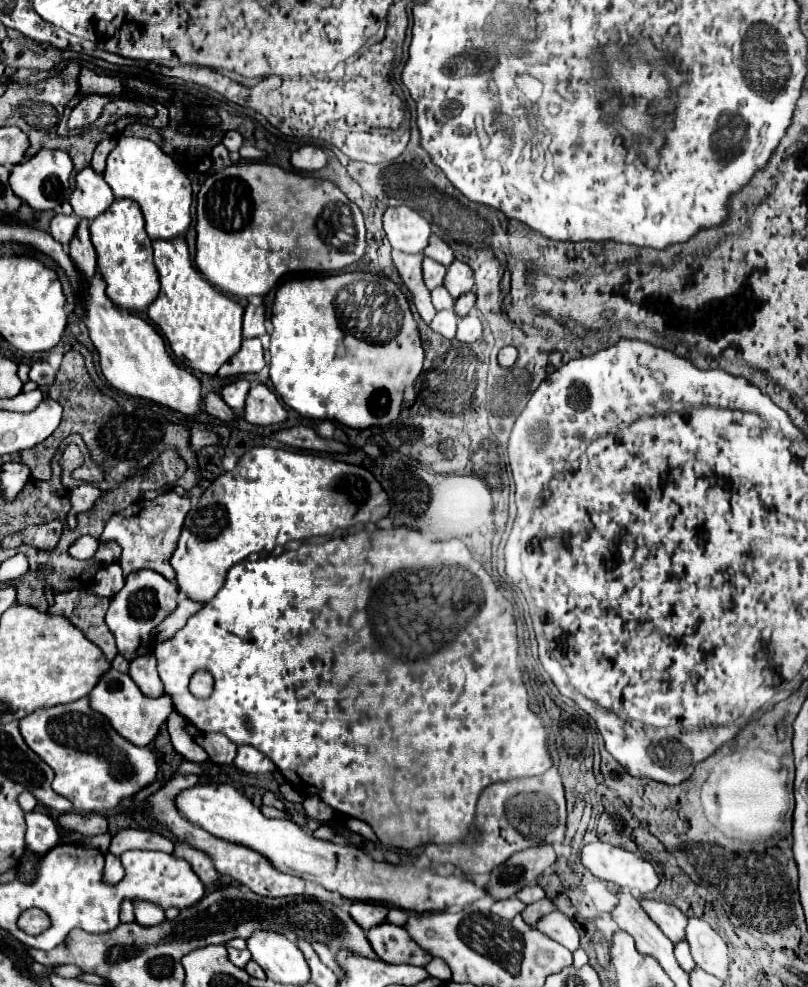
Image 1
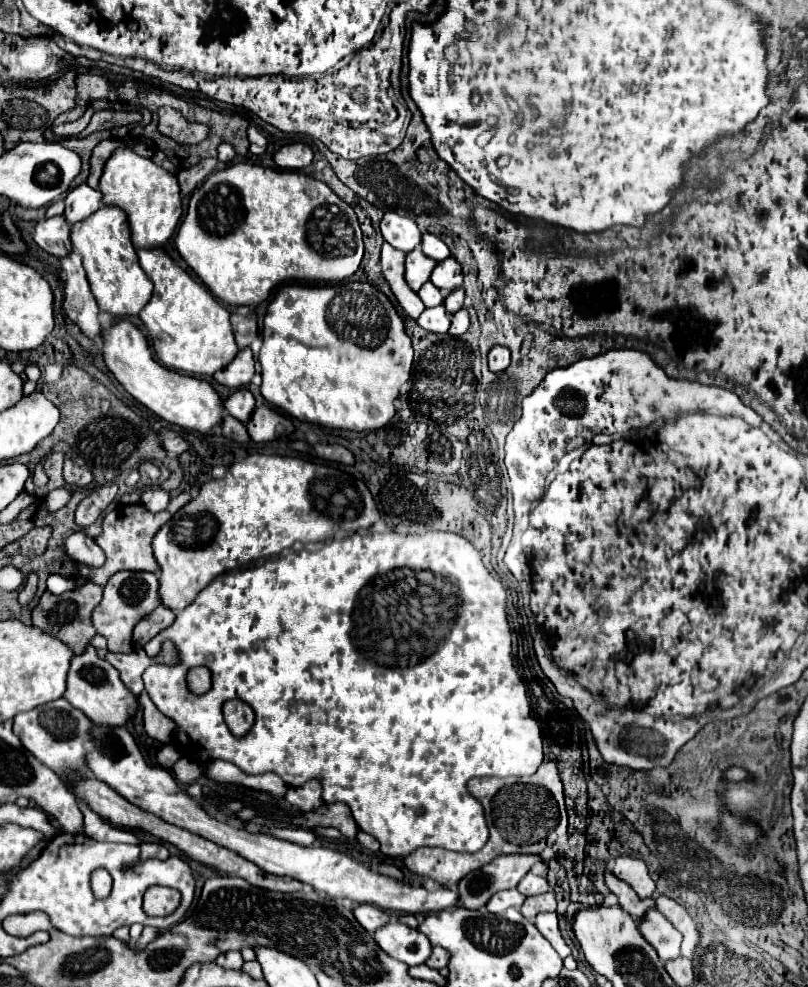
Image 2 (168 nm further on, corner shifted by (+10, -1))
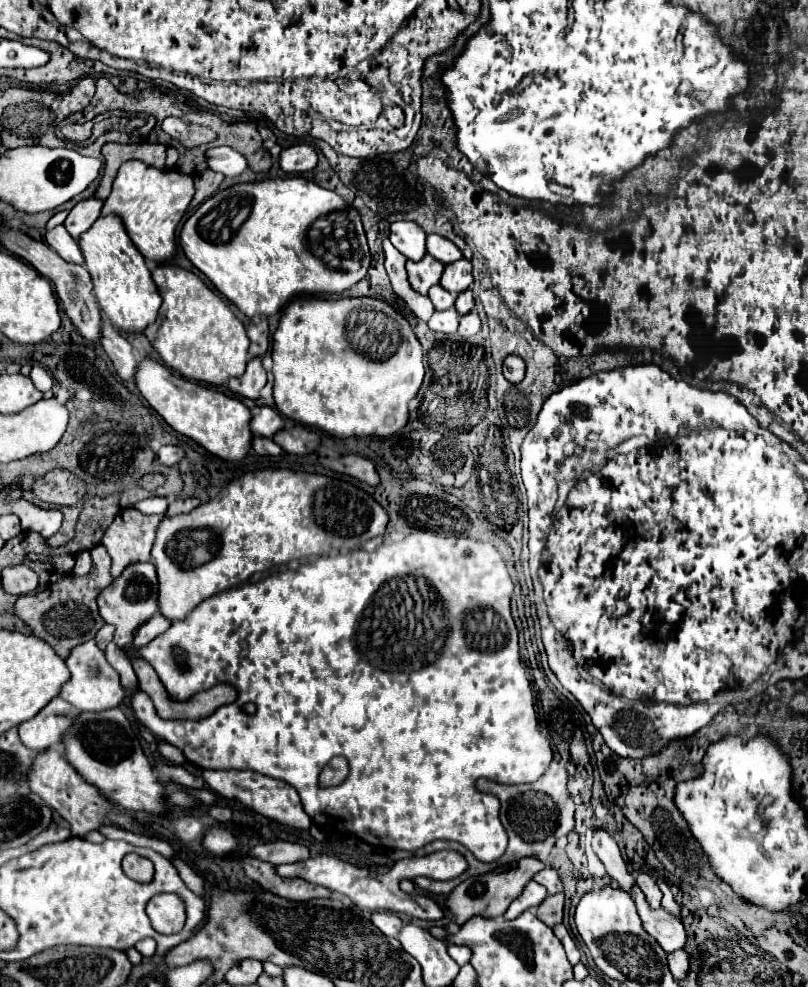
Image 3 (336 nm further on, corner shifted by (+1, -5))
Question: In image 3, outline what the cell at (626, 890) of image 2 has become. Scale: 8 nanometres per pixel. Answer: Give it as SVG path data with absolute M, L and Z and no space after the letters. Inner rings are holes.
M593 831L593 851L595 855L601 859L601 863L605 865L609 877L613 881L617 881L617 885L627 891L633 899L633 885L635 885L635 879L633 875L627 871L627 865L625 861L621 859L621 853L619 853L619 847L617 843L613 841L613 837L605 831Z

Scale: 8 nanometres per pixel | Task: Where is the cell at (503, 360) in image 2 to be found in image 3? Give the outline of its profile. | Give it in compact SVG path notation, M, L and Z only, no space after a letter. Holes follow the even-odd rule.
M507 355L503 361L503 375L511 383L519 383L525 377L525 363L519 355Z

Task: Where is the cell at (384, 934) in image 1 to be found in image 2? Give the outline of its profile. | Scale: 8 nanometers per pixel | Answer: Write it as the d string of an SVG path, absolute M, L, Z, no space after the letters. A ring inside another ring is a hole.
M390 921L386 927L380 927L374 933L374 939L388 955L408 963L410 967L426 963L432 955L432 945L426 935L398 921Z

